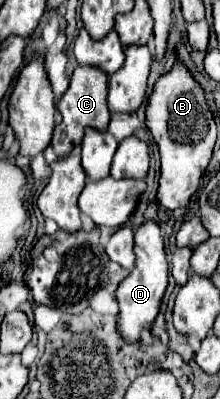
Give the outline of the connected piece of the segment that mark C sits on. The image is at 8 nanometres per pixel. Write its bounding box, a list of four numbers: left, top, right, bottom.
[51,66,109,158]

